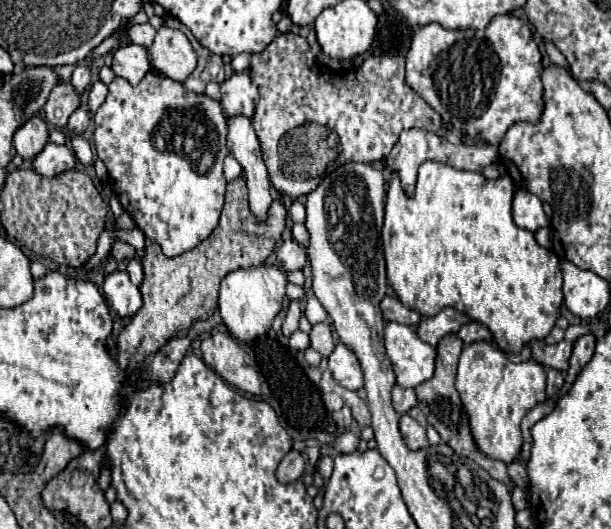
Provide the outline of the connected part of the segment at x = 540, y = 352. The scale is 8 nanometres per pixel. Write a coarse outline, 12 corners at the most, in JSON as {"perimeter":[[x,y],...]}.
{"perimeter":[[530,341],[532,357],[546,369],[568,371],[572,343]]}

